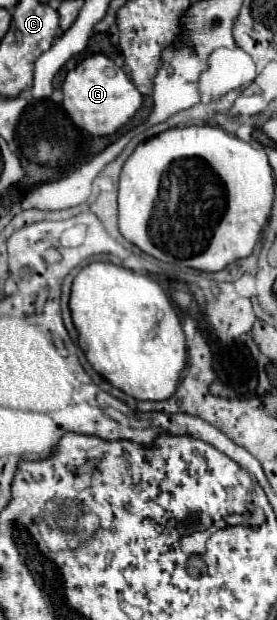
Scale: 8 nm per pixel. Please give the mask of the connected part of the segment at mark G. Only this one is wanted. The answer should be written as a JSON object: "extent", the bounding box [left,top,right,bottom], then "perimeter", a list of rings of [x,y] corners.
{"extent":[61,54,143,136],"perimeter":[[[93,54],[85,58],[75,70],[67,74],[61,90],[63,108],[67,110],[71,120],[93,136],[107,136],[117,132],[123,124],[129,122],[129,118],[133,118],[133,114],[143,104],[141,92],[129,80],[125,70],[105,54]]]}

